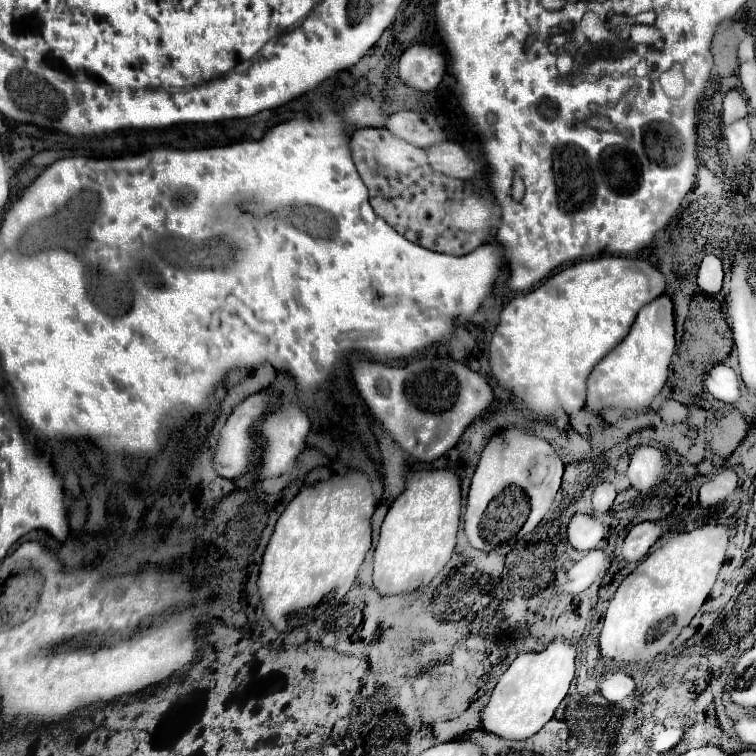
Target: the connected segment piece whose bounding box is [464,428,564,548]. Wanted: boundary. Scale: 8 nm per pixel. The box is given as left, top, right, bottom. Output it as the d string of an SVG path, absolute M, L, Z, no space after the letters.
M510 428L498 436L494 436L488 446L484 448L482 456L480 456L480 464L474 472L474 478L472 478L472 486L470 486L470 492L468 492L468 502L466 502L466 514L464 514L464 532L470 540L472 546L476 548L486 548L478 536L478 522L488 506L488 502L492 500L492 496L500 494L504 488L508 486L518 486L522 488L528 498L530 498L530 516L526 520L526 524L522 526L522 532L520 532L520 538L530 534L540 522L542 518L548 514L552 502L554 502L554 496L560 488L560 480L562 480L562 472L564 472L564 466L562 466L562 460L558 458L558 454L554 452L554 448L520 430L520 428Z

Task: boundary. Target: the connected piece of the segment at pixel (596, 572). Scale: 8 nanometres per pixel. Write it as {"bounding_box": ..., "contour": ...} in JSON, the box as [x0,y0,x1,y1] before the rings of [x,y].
{"bounding_box":[568,550,612,594],"contour":[[[590,550],[580,562],[576,562],[576,566],[568,572],[570,578],[570,590],[572,594],[578,594],[582,590],[586,590],[588,586],[592,586],[594,582],[600,582],[608,568],[612,564],[612,558],[604,552],[604,550]]]}

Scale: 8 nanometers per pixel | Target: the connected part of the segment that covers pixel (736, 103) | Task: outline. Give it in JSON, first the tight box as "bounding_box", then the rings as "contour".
{"bounding_box":[722,90,748,126],"contour":[[[740,90],[728,92],[724,98],[724,106],[722,106],[722,125],[726,126],[730,122],[736,122],[744,118],[746,114],[748,114],[748,106],[746,106],[742,92]]]}

